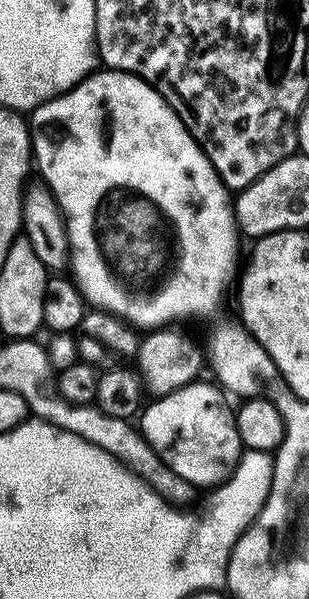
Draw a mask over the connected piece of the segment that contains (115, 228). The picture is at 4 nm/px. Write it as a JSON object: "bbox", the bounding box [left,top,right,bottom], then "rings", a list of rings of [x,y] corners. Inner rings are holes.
{"bbox":[27,70,239,330],"rings":[[[97,70],[80,80],[69,92],[33,109],[27,123],[31,129],[31,156],[35,161],[36,171],[37,168],[41,171],[40,179],[52,190],[53,197],[65,218],[65,232],[69,235],[69,259],[71,269],[73,268],[72,279],[81,289],[81,295],[94,309],[119,316],[137,330],[161,330],[172,325],[169,324],[172,320],[185,320],[188,316],[205,316],[220,306],[229,283],[232,280],[234,283],[239,272],[239,229],[235,204],[231,199],[230,189],[225,187],[225,183],[213,169],[213,163],[209,161],[205,151],[197,145],[197,140],[187,130],[179,114],[175,114],[173,107],[158,94],[156,88],[152,88],[146,80],[133,76],[130,72]]]}

